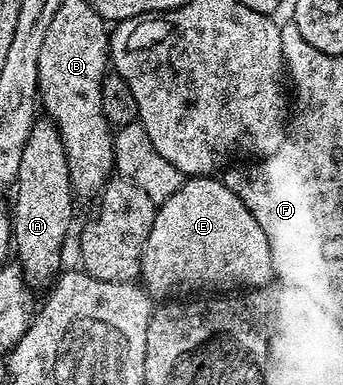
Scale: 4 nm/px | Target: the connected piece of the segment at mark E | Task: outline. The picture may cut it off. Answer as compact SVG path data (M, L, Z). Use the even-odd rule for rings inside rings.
M215 177L188 178L179 191L158 204L137 266L138 278L152 297L175 297L178 291L215 293L220 289L250 289L266 282L272 273L269 245L265 233L261 233L261 225L253 221L253 213Z

